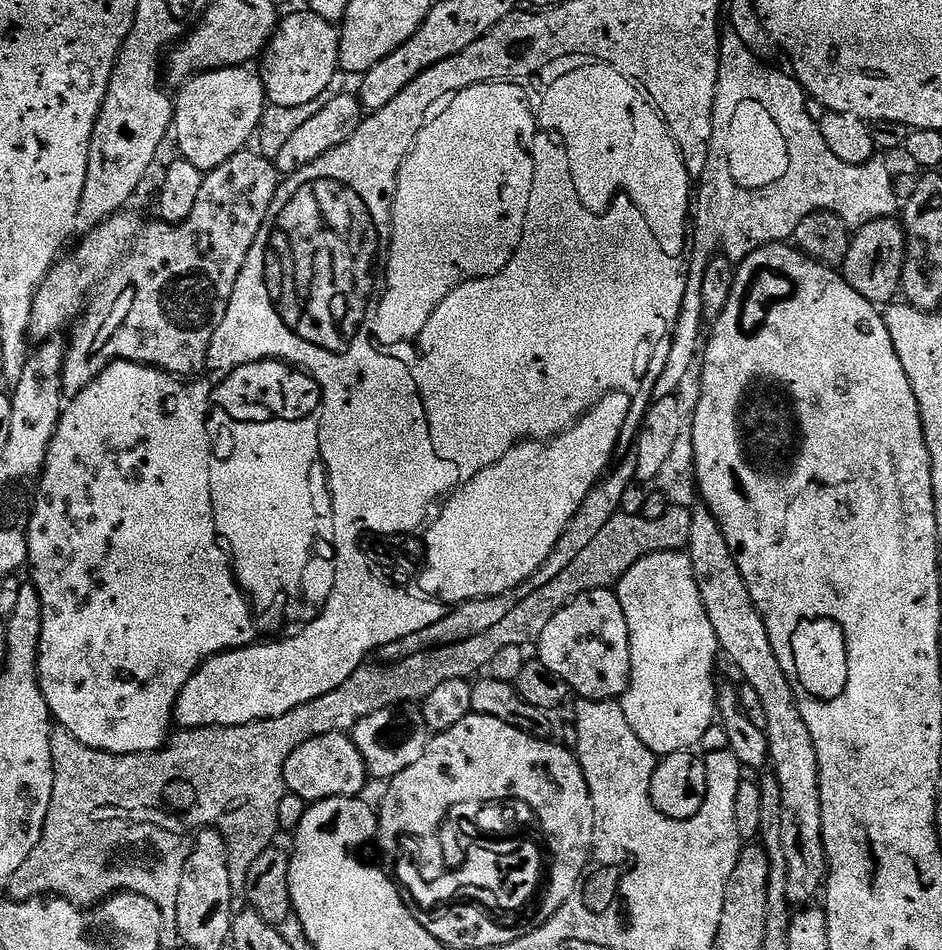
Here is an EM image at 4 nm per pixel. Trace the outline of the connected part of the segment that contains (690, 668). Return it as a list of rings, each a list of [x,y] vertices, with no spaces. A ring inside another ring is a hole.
[[[687,551],[652,552],[634,562],[614,591],[622,602],[626,626],[630,630],[630,678],[628,689],[618,703],[630,730],[657,756],[663,758],[675,752],[695,749],[696,743],[718,720],[718,683],[716,684],[716,656],[721,655],[718,634],[710,623],[710,614],[702,602],[692,560]]]

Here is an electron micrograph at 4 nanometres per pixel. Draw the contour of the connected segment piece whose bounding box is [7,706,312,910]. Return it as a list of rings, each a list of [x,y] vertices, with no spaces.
[[[298,706],[288,712],[288,720],[275,716],[270,721],[272,724],[256,720],[252,724],[229,728],[180,730],[160,751],[139,752],[129,756],[99,752],[96,748],[78,742],[78,738],[71,736],[65,728],[55,727],[50,738],[54,762],[54,794],[48,810],[48,820],[44,823],[40,841],[10,878],[7,895],[14,900],[30,900],[51,894],[69,900],[77,908],[85,910],[94,908],[108,897],[121,892],[133,892],[138,894],[138,898],[178,896],[180,879],[184,873],[180,860],[100,860],[100,856],[88,856],[88,852],[100,852],[100,844],[104,844],[104,848],[136,844],[136,836],[128,840],[124,832],[120,832],[120,836],[104,836],[104,828],[96,832],[96,812],[100,812],[100,820],[104,820],[104,816],[108,816],[108,820],[116,820],[116,816],[120,816],[120,824],[116,824],[116,828],[124,828],[124,812],[128,812],[132,804],[140,808],[140,800],[144,800],[144,808],[148,808],[148,804],[156,800],[156,824],[168,824],[168,812],[176,808],[176,816],[184,816],[190,826],[200,824],[204,829],[211,826],[215,831],[221,832],[224,844],[228,847],[230,886],[233,893],[243,893],[248,883],[250,866],[254,866],[254,858],[273,847],[275,840],[272,839],[280,828],[280,803],[286,797],[286,758],[290,758],[290,754],[294,754],[294,750],[302,746],[304,736],[312,738],[312,708]]]

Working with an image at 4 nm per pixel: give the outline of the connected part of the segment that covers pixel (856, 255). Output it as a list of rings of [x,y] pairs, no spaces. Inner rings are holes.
[[[895,219],[875,220],[855,229],[852,245],[842,265],[842,275],[858,294],[862,294],[862,298],[877,306],[887,305],[895,297],[892,295],[900,292],[903,269],[904,229]]]

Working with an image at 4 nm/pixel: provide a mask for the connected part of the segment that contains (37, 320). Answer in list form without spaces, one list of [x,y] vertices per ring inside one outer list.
[[[252,151],[238,153],[205,175],[198,202],[194,202],[190,218],[181,224],[165,224],[159,218],[153,219],[153,224],[143,224],[134,213],[121,210],[97,228],[83,233],[79,237],[80,245],[72,253],[61,255],[44,275],[36,291],[28,326],[28,335],[33,341],[45,341],[63,333],[63,328],[84,312],[80,325],[67,341],[62,374],[65,397],[71,398],[86,390],[102,370],[118,360],[163,368],[177,378],[192,378],[195,372],[205,371],[214,330],[223,325],[246,254],[250,254],[254,238],[258,238],[260,228],[268,219],[270,202],[274,202],[276,189],[282,183],[275,163]]]

